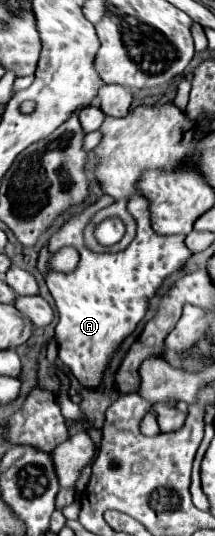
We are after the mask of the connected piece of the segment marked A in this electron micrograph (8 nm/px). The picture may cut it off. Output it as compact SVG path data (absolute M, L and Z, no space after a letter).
M102 196L96 204L86 208L80 216L70 218L58 232L52 234L48 250L58 252L64 246L74 246L80 252L80 262L74 272L48 272L46 284L56 300L58 324L56 324L56 344L58 358L82 384L94 388L102 380L102 372L118 348L118 344L136 328L148 310L148 300L154 296L162 280L190 258L190 250L184 246L184 236L158 236L150 226L148 200L134 196L128 200L128 212L132 212L138 232L130 246L116 254L96 254L84 246L82 232L92 216L110 206L114 200Z

